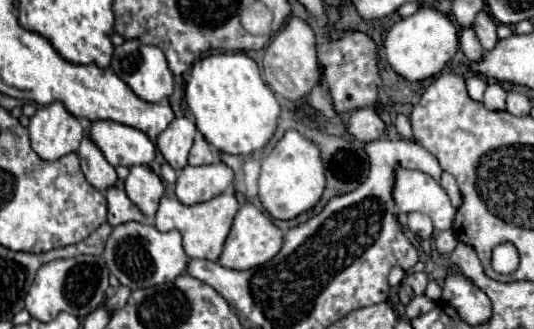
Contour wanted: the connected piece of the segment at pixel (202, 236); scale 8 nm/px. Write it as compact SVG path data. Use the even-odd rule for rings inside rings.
M225 191L225 193L205 201L205 203L197 203L197 205L191 205L191 207L179 203L177 199L163 197L161 205L159 205L159 211L157 211L155 227L159 231L171 231L171 229L179 231L183 235L185 253L191 259L219 261L223 245L225 245L225 239L227 239L227 235L231 231L235 215L237 215L237 209L239 209L239 201L237 201L235 193L231 193L231 191Z

